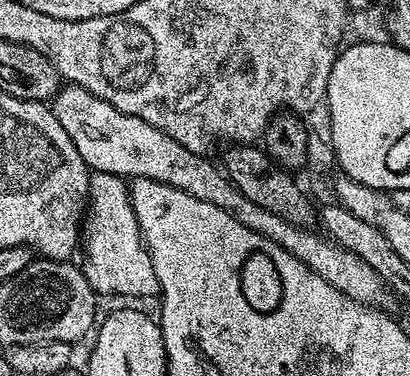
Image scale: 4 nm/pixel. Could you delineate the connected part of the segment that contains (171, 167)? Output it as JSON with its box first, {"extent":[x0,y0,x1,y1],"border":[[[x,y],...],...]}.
{"extent":[50,83,394,309],"border":[[[76,83],[61,86],[50,103],[54,117],[58,117],[58,125],[66,129],[70,141],[74,141],[74,149],[82,153],[82,161],[92,171],[114,173],[121,177],[133,179],[153,179],[159,183],[170,185],[174,189],[182,189],[182,193],[190,193],[190,197],[198,197],[198,201],[210,201],[218,209],[222,209],[230,217],[234,217],[253,236],[261,235],[269,239],[279,250],[285,251],[291,258],[305,263],[310,270],[318,273],[329,288],[341,291],[345,300],[353,299],[361,303],[364,309],[384,309],[394,300],[394,293],[374,273],[362,257],[350,253],[339,243],[314,235],[314,231],[303,227],[295,227],[290,221],[270,213],[270,209],[262,209],[262,205],[254,205],[228,180],[219,166],[211,163],[208,155],[190,153],[186,145],[178,145],[174,137],[162,133],[154,125],[134,117],[130,113],[122,113],[122,109],[114,109],[110,101],[102,101],[102,97],[94,97],[86,89]]]}

